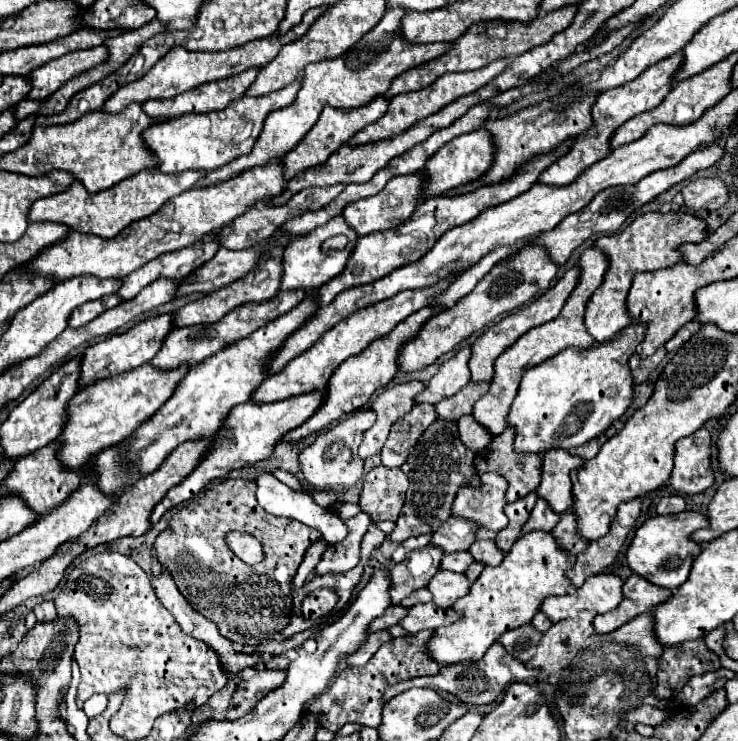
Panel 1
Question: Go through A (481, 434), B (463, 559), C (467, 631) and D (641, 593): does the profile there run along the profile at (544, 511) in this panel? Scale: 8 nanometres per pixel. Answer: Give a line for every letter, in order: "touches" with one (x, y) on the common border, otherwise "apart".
A: apart
B: apart
C: touches (537, 530)
D: apart

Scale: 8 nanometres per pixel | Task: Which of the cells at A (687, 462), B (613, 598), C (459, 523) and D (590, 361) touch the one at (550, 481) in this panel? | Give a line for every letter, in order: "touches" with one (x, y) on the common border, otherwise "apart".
A: apart
B: apart
C: apart
D: touches (556, 448)

